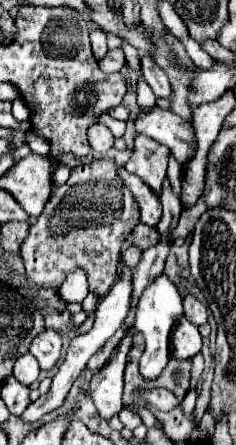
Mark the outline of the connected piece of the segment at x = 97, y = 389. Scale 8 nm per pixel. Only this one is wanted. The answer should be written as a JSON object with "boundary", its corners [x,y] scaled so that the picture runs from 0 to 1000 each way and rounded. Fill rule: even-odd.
{"boundary":[[[568,739],[508,766],[492,780],[475,807],[449,816],[449,825],[390,852],[381,861],[381,888],[398,892],[407,919],[432,933],[432,942],[466,942],[475,933],[517,924],[517,865],[525,865],[525,820],[534,798],[559,775],[559,748]]]}

